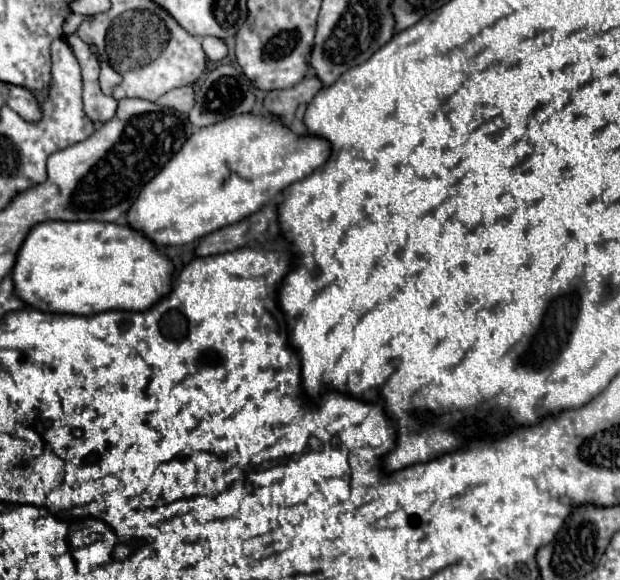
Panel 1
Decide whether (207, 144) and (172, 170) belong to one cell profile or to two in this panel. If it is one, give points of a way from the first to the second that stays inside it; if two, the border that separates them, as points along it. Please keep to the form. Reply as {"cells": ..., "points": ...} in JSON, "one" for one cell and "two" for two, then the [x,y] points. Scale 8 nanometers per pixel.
{"cells":"one","points":[[191,161]]}

